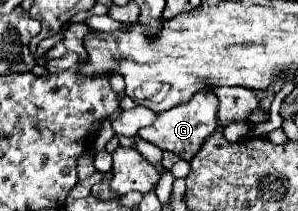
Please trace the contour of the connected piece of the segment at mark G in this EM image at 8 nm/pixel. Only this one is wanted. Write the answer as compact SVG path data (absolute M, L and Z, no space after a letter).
M201 89L197 91L197 95L193 95L193 99L189 103L183 103L181 107L173 107L173 111L165 111L165 113L157 113L157 119L151 127L139 129L137 135L149 143L153 143L155 147L163 149L163 151L171 151L175 155L179 155L185 161L191 161L195 157L195 153L201 149L203 141L215 131L217 127L217 97L213 93L213 89Z

